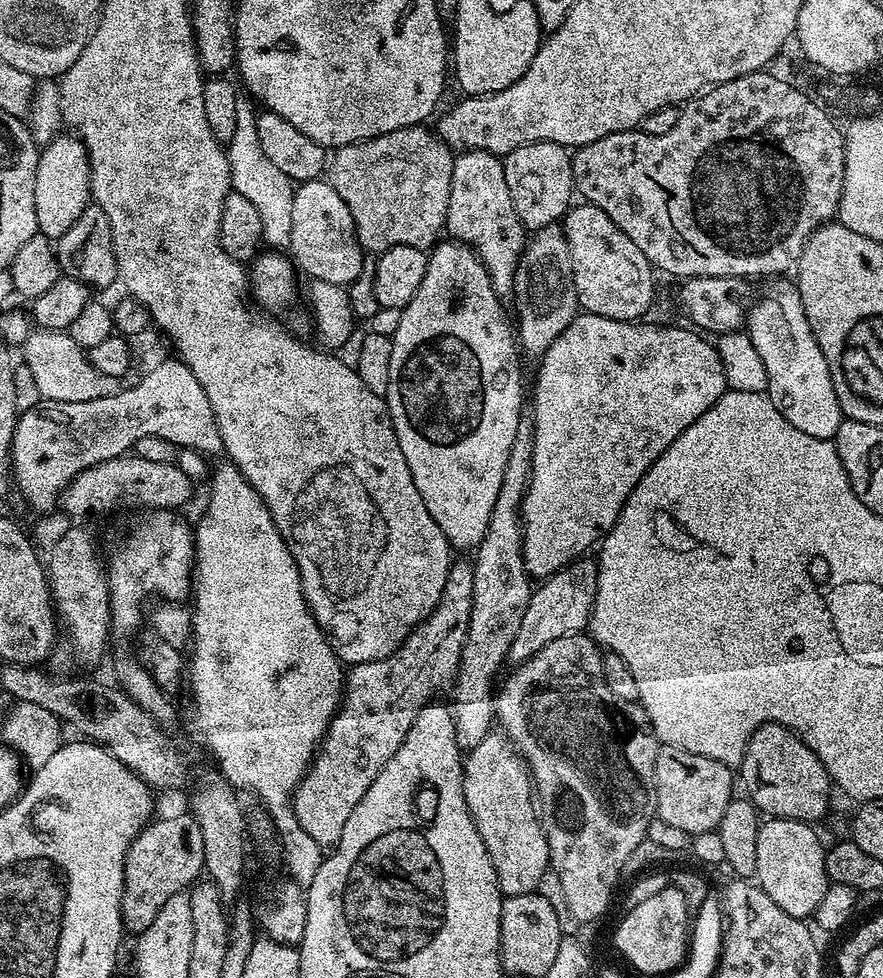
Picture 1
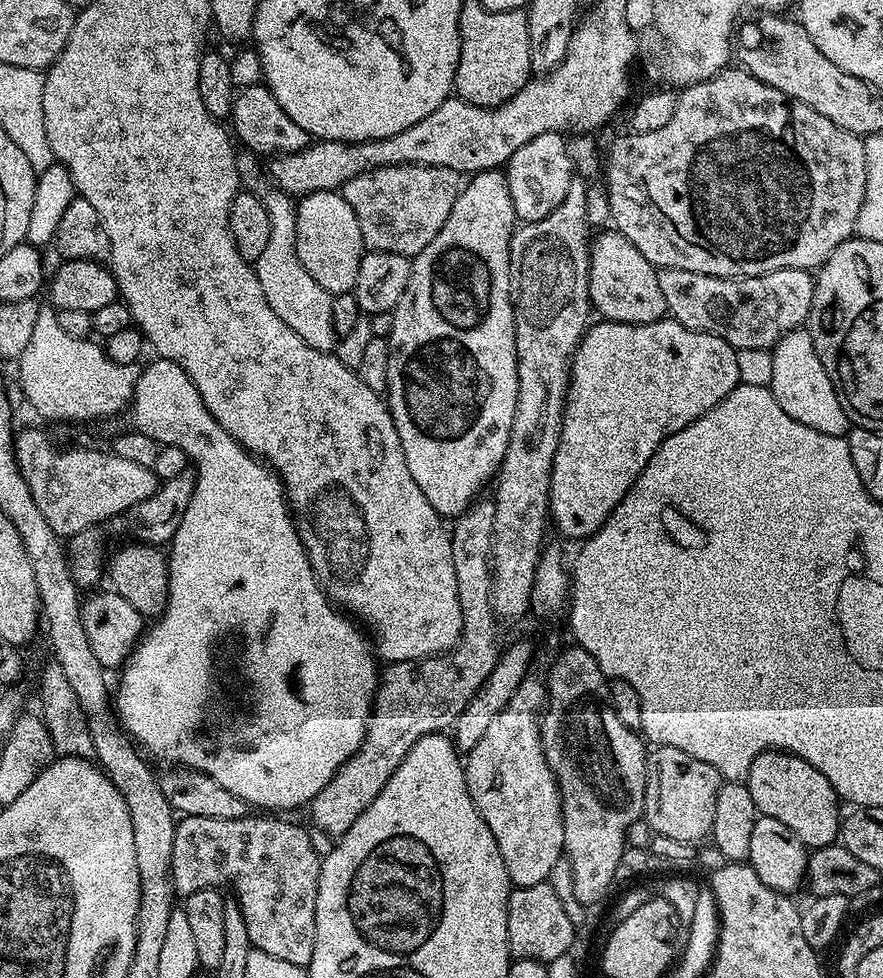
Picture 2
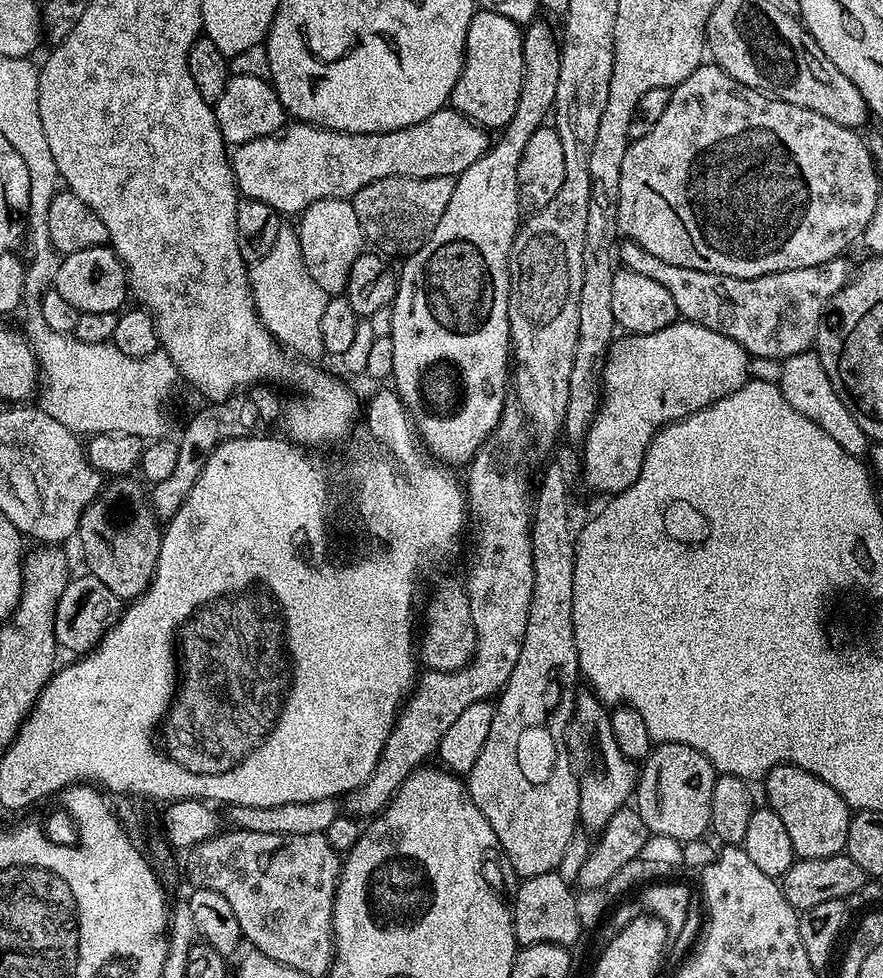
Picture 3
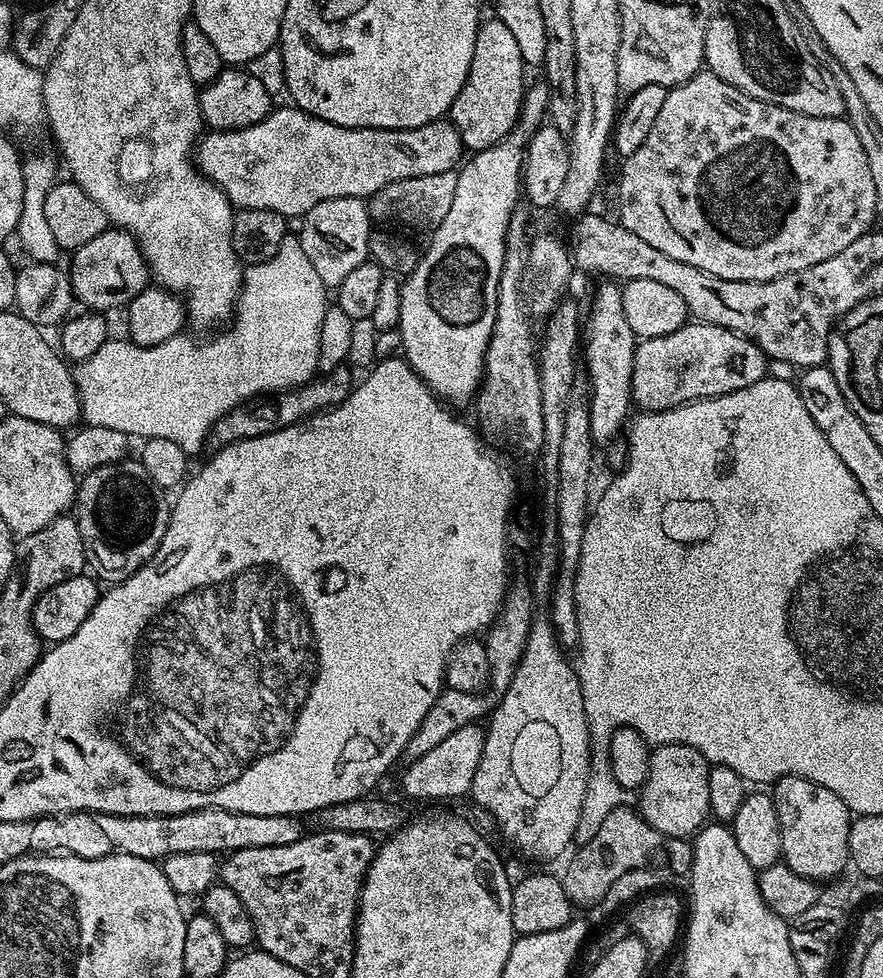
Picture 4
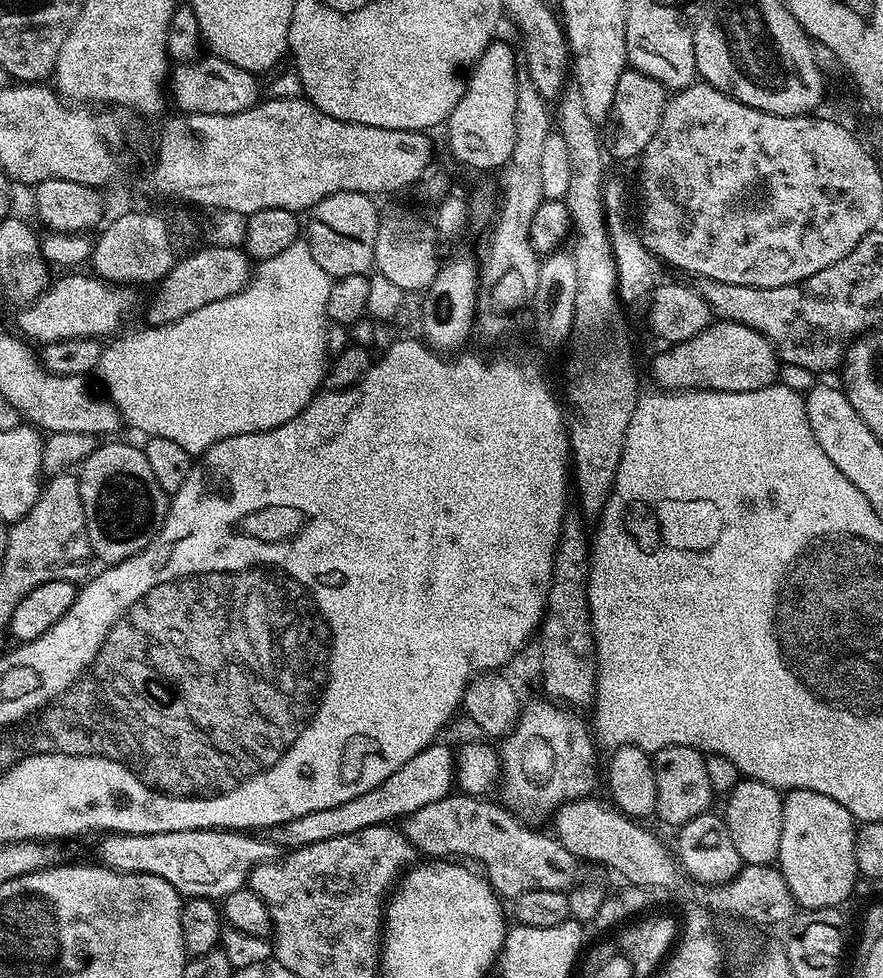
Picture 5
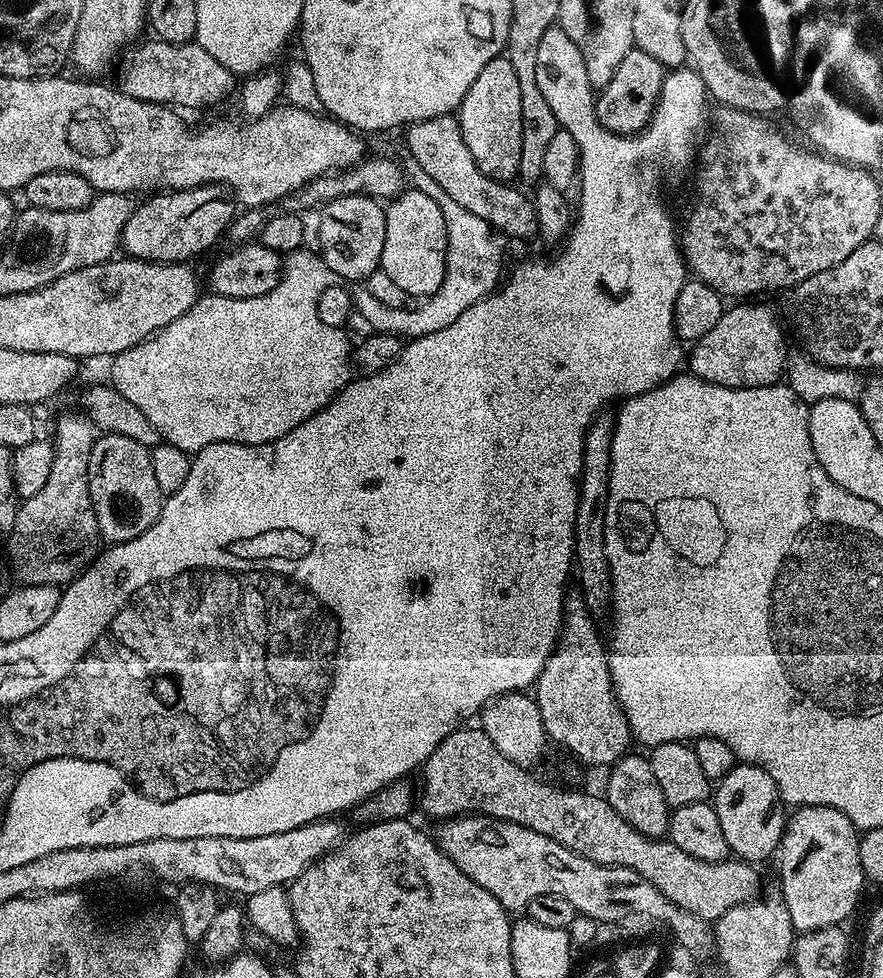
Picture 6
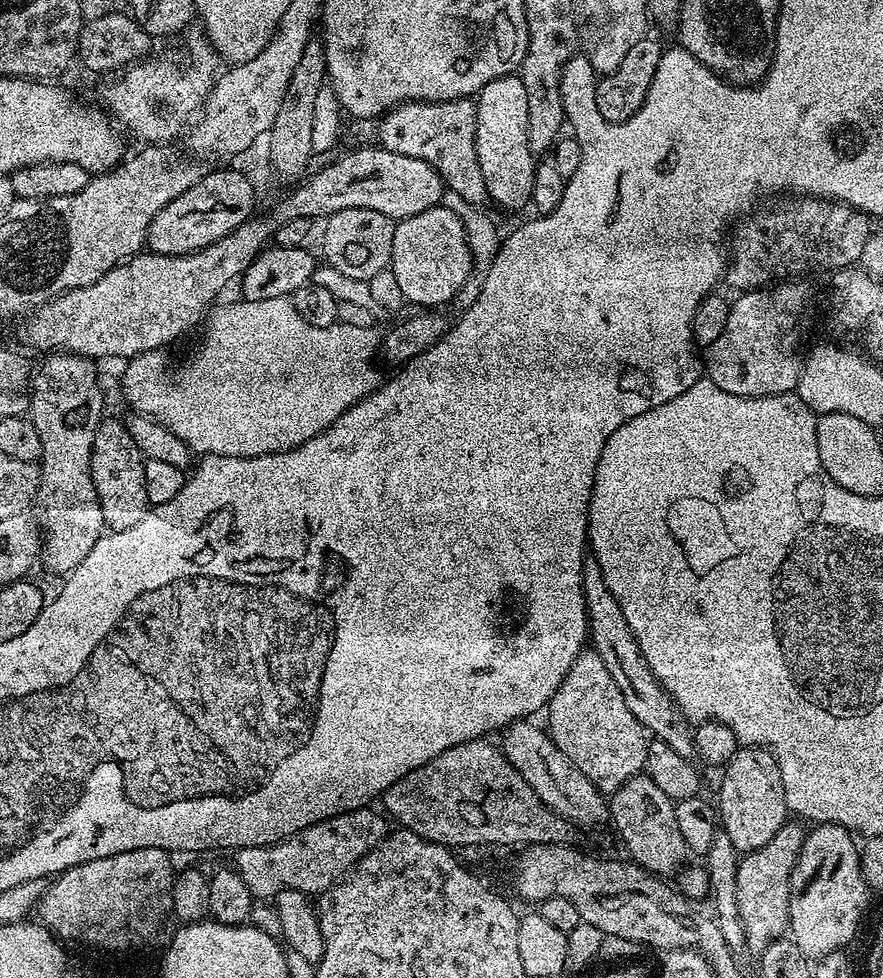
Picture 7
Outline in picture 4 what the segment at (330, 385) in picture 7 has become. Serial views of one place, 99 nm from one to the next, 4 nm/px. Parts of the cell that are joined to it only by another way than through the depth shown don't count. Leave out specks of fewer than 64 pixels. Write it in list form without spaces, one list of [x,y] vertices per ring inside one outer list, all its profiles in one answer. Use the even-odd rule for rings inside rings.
[[[288,235],[282,246],[278,246],[274,258],[249,264],[243,269],[234,315],[227,327],[220,330],[225,332],[217,331],[212,334],[217,336],[209,340],[195,340],[189,334],[181,334],[166,338],[166,342],[158,342],[158,346],[138,346],[127,338],[109,338],[95,354],[90,354],[90,358],[79,361],[74,375],[83,423],[122,430],[122,434],[130,438],[166,438],[178,442],[184,452],[195,454],[200,447],[205,447],[214,422],[230,410],[257,398],[287,392],[289,388],[301,388],[317,375],[319,335],[326,307],[324,292],[326,286],[322,278],[318,278],[310,258],[306,258],[299,235]]]

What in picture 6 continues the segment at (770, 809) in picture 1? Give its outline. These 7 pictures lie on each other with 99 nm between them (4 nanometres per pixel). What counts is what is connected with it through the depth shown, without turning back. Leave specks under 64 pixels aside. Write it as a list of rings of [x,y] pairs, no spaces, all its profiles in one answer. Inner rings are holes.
[[[806,806],[796,808],[787,817],[784,837],[780,839],[778,861],[780,860],[779,895],[790,914],[790,922],[797,933],[817,932],[823,928],[843,925],[844,919],[856,908],[860,891],[866,887],[862,858],[860,857],[860,836],[852,820],[830,806]]]

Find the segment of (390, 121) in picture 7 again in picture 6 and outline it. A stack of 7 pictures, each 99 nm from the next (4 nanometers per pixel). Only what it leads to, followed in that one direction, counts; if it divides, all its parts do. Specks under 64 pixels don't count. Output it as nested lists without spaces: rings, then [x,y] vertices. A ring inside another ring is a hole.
[[[455,115],[435,116],[429,120],[419,120],[416,124],[407,125],[404,136],[404,144],[407,155],[413,156],[418,162],[418,166],[422,166],[422,170],[426,170],[426,174],[430,174],[430,178],[434,178],[434,182],[438,182],[447,194],[450,194],[454,201],[458,202],[465,210],[470,210],[471,214],[476,214],[482,218],[483,222],[488,222],[489,226],[502,232],[506,237],[513,241],[524,240],[527,236],[535,237],[536,230],[536,211],[532,205],[531,199],[527,195],[523,196],[520,192],[511,192],[507,183],[490,180],[486,174],[482,174],[478,170],[478,166],[474,162],[474,154],[470,154],[470,149],[466,146],[466,142],[462,142],[462,130],[460,129],[459,119]]]

